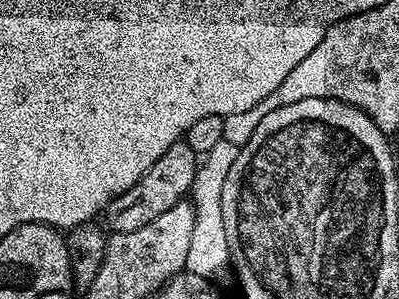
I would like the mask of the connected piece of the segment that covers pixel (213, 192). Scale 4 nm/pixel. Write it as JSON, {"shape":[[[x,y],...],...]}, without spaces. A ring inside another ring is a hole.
{"shape":[[[221,142],[212,147],[198,163],[198,171],[192,180],[192,188],[188,195],[189,201],[194,203],[194,223],[192,224],[192,241],[188,248],[186,270],[192,274],[199,274],[201,278],[219,280],[231,269],[230,249],[228,248],[228,232],[224,232],[224,208],[222,207],[222,193],[224,180],[228,180],[228,172],[236,160],[239,147]]]}

